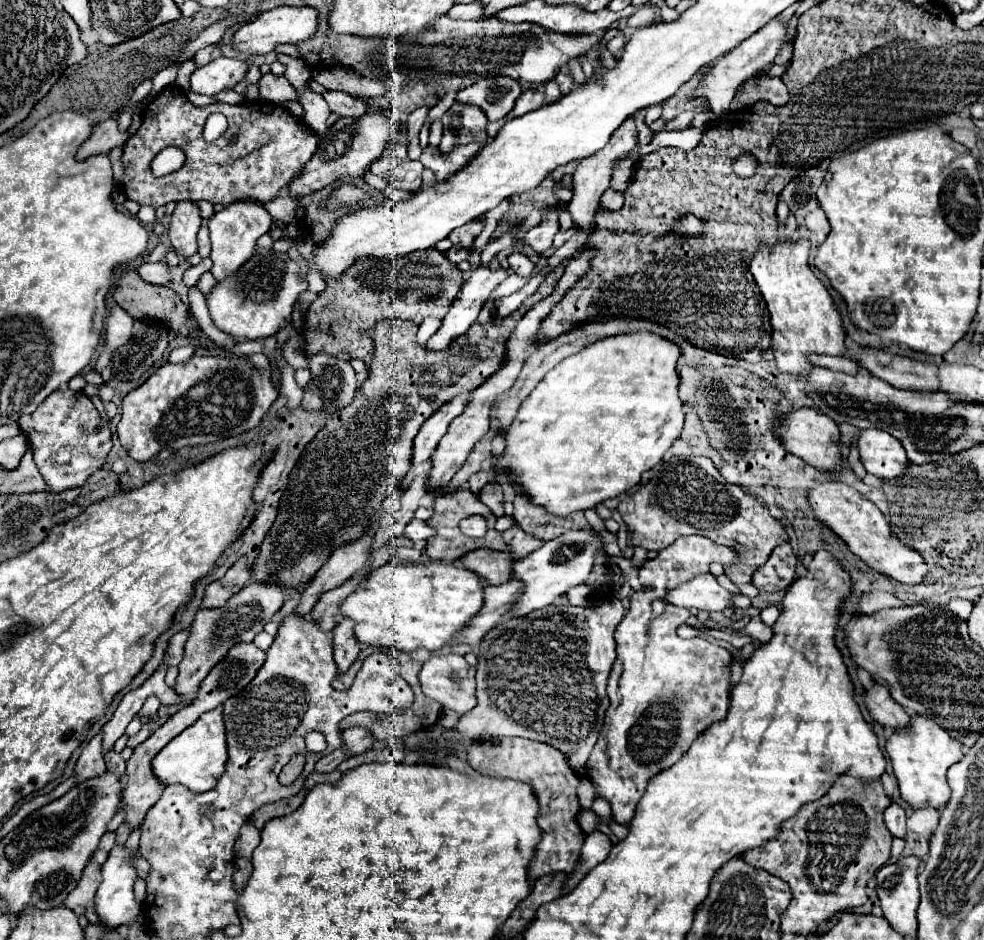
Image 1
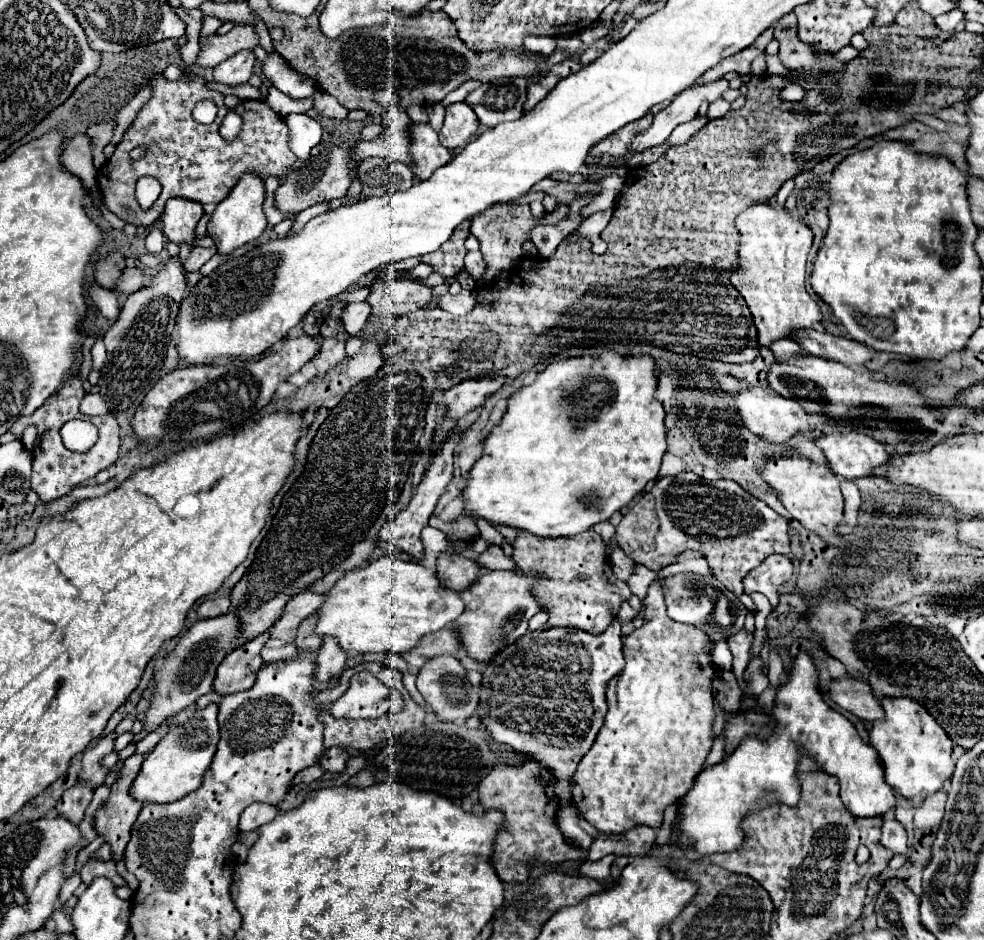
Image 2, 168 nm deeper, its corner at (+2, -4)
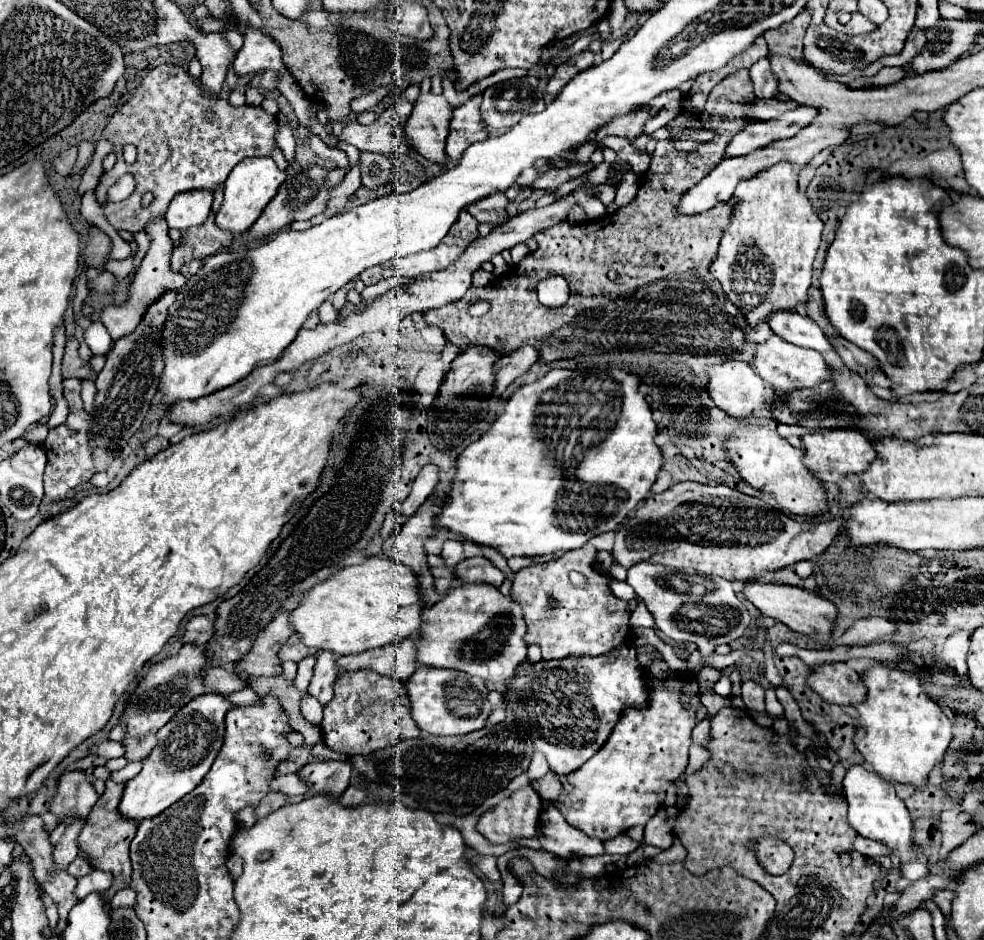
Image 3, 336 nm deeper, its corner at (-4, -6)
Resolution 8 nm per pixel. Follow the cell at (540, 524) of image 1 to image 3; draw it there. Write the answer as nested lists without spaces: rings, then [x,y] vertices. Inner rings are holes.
[[[584,544],[574,552],[562,554],[556,562],[538,564],[516,572],[510,598],[522,606],[526,618],[526,644],[538,644],[542,660],[562,660],[570,656],[608,654],[614,646],[628,642],[630,612],[628,604],[610,590],[608,576],[594,570],[596,548]],[[578,570],[586,576],[586,586],[572,586],[568,574]]]

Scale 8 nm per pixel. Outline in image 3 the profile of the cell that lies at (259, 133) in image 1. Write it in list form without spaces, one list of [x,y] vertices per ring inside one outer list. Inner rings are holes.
[[[162,64],[144,76],[134,96],[122,104],[102,132],[102,138],[114,146],[118,160],[112,170],[102,174],[100,184],[94,190],[96,200],[104,206],[104,216],[116,230],[140,232],[150,218],[166,214],[166,208],[176,194],[196,188],[214,190],[218,184],[226,182],[232,168],[244,158],[270,156],[270,150],[276,146],[276,128],[276,118],[268,116],[260,106],[234,108],[222,98],[204,96],[198,82],[180,66]],[[208,110],[214,112],[210,118],[206,116]],[[124,144],[134,144],[138,150],[138,158],[130,166],[122,158]],[[124,174],[136,178],[136,192],[118,204],[108,202],[108,186],[116,184]],[[146,192],[152,192],[154,200],[148,208],[142,208],[140,200]]]

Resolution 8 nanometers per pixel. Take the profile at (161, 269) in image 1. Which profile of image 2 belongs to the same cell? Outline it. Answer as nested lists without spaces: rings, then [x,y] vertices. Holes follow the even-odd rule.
[[[126,268],[116,286],[118,286],[120,292],[132,294],[132,292],[138,292],[140,288],[144,288],[144,284],[146,284],[146,276],[144,276],[142,270],[138,270],[138,268]]]

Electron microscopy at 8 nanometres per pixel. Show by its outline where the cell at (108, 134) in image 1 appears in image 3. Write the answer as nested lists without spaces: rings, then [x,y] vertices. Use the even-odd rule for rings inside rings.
[[[68,148],[68,150],[62,152],[60,156],[56,156],[52,164],[54,164],[54,170],[56,170],[58,174],[66,176],[66,174],[70,174],[74,162],[76,162],[76,148]]]

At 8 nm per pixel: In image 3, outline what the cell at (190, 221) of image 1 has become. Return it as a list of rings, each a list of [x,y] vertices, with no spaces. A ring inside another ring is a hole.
[[[188,190],[186,194],[178,194],[166,212],[166,222],[170,228],[186,230],[190,226],[198,226],[206,222],[212,208],[210,190]]]

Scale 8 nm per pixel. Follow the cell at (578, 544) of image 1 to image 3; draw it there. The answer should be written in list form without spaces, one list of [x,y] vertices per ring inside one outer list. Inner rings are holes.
[[[464,584],[464,586],[456,586],[452,588],[444,600],[440,600],[438,604],[434,604],[432,608],[426,608],[422,612],[422,618],[426,618],[426,626],[422,626],[422,630],[418,630],[418,642],[416,642],[416,664],[418,666],[438,666],[438,668],[452,668],[452,670],[462,670],[466,674],[474,674],[474,676],[480,676],[482,680],[486,682],[494,682],[494,684],[504,684],[508,682],[514,674],[516,674],[516,668],[524,662],[526,658],[526,644],[524,644],[524,634],[526,634],[526,624],[524,624],[524,618],[522,618],[522,608],[510,598],[502,596],[500,590],[496,590],[494,586],[490,584]]]

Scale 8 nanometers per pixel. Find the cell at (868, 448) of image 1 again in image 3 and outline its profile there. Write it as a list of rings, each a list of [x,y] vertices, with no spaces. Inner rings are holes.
[[[826,430],[826,432],[812,432],[802,436],[804,448],[804,462],[806,468],[814,472],[838,472],[838,474],[860,474],[866,470],[874,460],[874,448],[870,446],[868,438],[858,430]]]

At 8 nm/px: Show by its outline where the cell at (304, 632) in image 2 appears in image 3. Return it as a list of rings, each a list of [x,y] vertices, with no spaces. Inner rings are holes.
[[[292,634],[292,636],[286,640],[286,644],[280,648],[280,652],[278,652],[278,658],[280,658],[282,662],[286,662],[286,660],[300,662],[302,658],[306,658],[306,656],[312,656],[312,654],[316,654],[316,650],[314,650],[314,648],[308,648],[308,646],[304,646],[304,644],[300,642],[300,638],[298,638],[296,634]]]

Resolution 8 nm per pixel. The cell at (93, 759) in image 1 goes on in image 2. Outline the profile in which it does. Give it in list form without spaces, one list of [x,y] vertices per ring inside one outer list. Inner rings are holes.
[[[76,782],[72,788],[64,792],[64,796],[58,800],[56,810],[66,816],[70,822],[78,824],[84,816],[84,810],[88,808],[92,800],[92,786],[86,782]]]

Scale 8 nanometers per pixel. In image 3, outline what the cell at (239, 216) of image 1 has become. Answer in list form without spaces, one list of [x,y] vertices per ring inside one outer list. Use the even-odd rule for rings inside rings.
[[[264,156],[264,158],[242,160],[238,166],[234,166],[234,170],[230,172],[230,176],[224,182],[224,200],[222,200],[220,210],[216,212],[216,224],[222,230],[230,230],[236,236],[246,234],[248,228],[262,214],[266,204],[276,196],[276,192],[284,180],[286,180],[286,172],[280,170],[272,158]]]

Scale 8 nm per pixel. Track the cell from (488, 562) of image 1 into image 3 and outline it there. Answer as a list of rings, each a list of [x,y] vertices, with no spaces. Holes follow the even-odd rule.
[[[428,556],[428,566],[430,566],[430,572],[434,576],[434,588],[440,594],[446,594],[452,588],[452,584],[456,584],[452,570],[442,564],[440,556]]]

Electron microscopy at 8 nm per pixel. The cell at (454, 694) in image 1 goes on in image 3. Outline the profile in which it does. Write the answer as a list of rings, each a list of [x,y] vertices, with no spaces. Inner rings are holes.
[[[416,668],[406,684],[406,696],[416,726],[434,736],[458,736],[480,730],[492,712],[486,682],[458,670]]]

